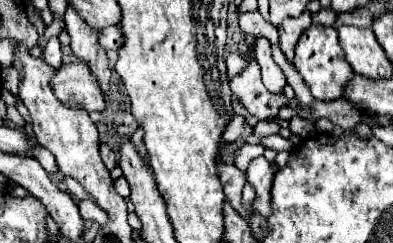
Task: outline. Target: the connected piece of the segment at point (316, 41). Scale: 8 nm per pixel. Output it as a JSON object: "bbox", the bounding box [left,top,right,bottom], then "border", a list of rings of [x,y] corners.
{"bbox":[294,24,352,100],"border":[[[312,24],[304,36],[300,36],[296,44],[296,56],[294,56],[294,66],[302,74],[306,86],[310,88],[312,96],[316,100],[336,100],[342,96],[342,88],[346,82],[352,78],[352,68],[344,60],[344,50],[338,44],[338,32],[332,26],[320,26]]]}

